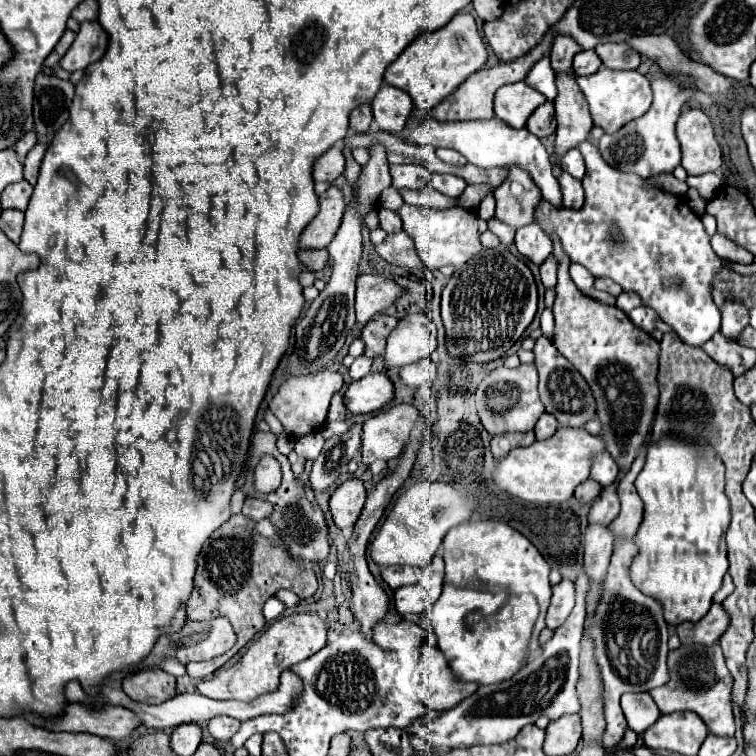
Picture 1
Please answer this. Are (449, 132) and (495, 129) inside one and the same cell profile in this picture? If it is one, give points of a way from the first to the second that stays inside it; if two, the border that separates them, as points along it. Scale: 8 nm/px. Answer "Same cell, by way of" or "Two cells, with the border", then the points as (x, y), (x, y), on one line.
Same cell, by way of (472, 131)

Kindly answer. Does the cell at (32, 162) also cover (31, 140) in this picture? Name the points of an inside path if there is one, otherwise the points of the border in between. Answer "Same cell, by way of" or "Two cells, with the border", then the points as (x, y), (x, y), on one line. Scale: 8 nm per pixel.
Two cells, with the border (22, 161), (24, 161), (26, 155), (31, 151), (31, 148), (33, 148), (33, 146), (36, 146), (38, 143)

